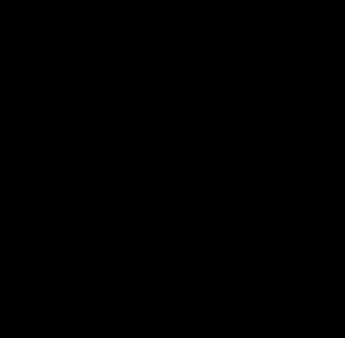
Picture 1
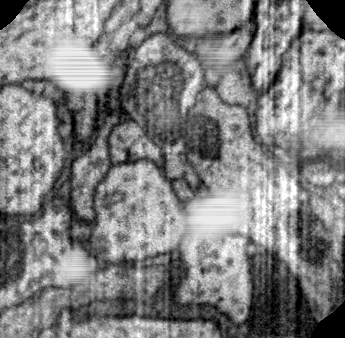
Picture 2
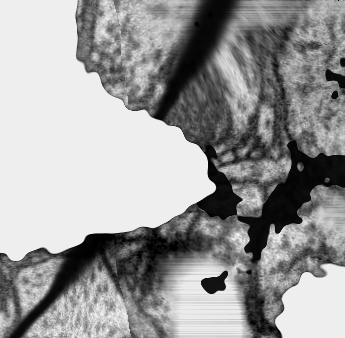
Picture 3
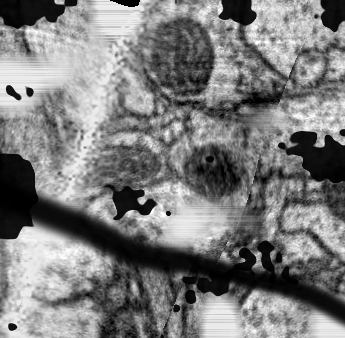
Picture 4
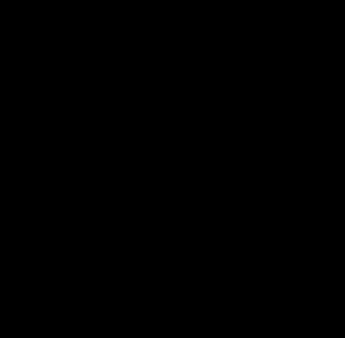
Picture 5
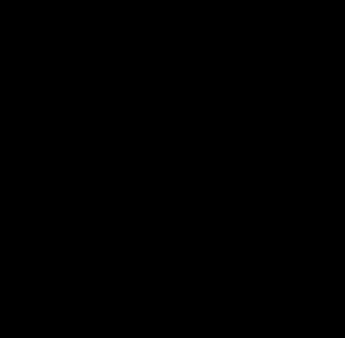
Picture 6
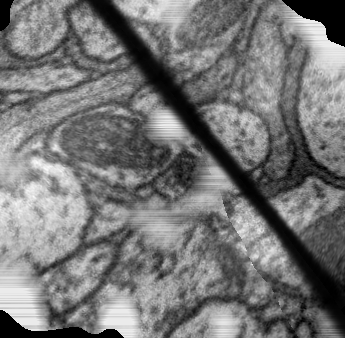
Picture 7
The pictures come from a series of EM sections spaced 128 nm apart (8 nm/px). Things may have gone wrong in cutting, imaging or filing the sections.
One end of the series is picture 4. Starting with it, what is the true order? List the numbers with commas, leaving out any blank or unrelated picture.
4, 7, 2, 3

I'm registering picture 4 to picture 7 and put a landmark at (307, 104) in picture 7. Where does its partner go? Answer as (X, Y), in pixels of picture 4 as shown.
(247, 299)

